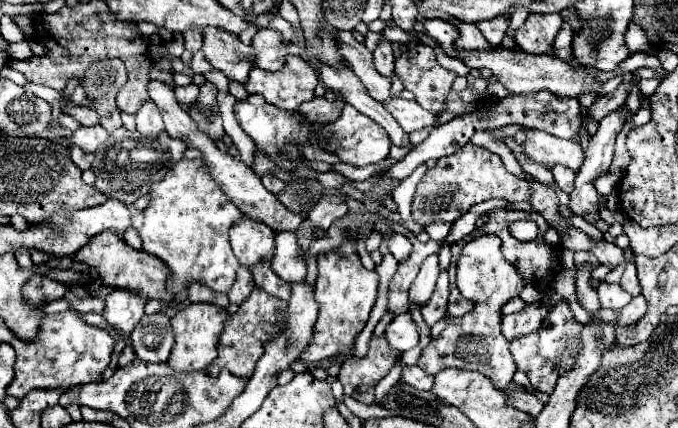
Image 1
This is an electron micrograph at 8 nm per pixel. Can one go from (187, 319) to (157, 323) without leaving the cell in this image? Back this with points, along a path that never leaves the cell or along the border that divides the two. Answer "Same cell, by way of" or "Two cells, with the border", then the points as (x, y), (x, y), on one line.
Two cells, with the border (167, 362), (171, 354), (171, 349), (174, 347), (175, 344), (174, 331), (172, 330), (170, 324), (171, 316)

